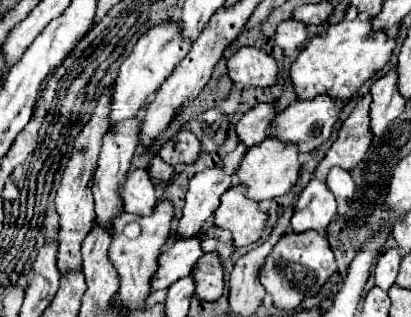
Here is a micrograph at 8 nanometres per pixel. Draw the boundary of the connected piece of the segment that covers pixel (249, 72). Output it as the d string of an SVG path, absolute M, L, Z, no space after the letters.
M240 47L228 59L228 75L244 87L272 87L278 81L278 65L272 55L258 47Z

